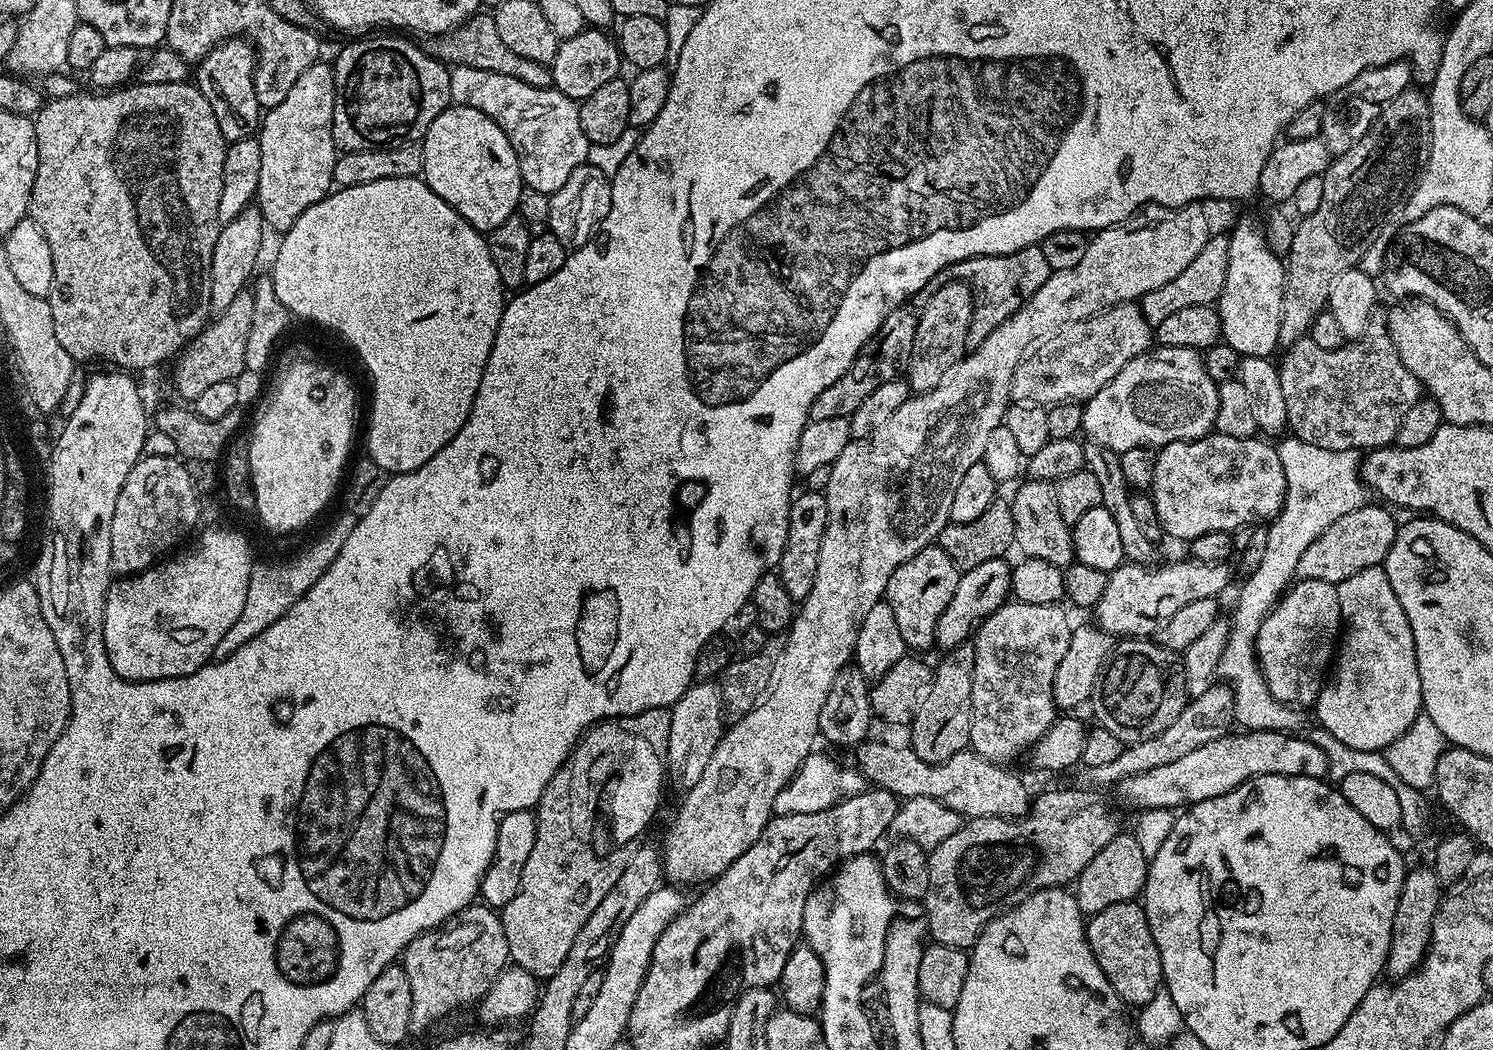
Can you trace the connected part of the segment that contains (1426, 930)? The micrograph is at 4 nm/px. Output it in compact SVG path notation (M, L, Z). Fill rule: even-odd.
M1409 867L1405 871L1402 890L1398 898L1398 910L1394 910L1394 926L1390 934L1390 950L1386 965L1387 975L1392 975L1389 977L1408 976L1423 964L1424 956L1428 953L1430 946L1434 914L1440 905L1441 895L1442 885L1431 867Z

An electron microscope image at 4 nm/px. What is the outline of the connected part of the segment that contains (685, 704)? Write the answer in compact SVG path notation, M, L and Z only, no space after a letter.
M696 682L691 688L687 688L678 698L671 709L670 718L670 742L668 743L668 770L667 779L677 788L680 794L689 792L698 778L706 770L710 757L718 742L726 731L726 713L724 701L720 699L720 689L712 682Z

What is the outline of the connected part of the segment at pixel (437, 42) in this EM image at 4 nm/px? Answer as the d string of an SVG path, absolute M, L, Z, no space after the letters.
M484 15L472 16L457 28L443 32L440 36L423 37L424 52L445 66L465 64L474 66L478 70L490 70L498 74L506 74L510 78L518 78L518 82L526 82L526 86L553 87L551 67L533 62L530 58L522 58L522 54L514 54L514 50L510 50L510 46L502 42L502 37L498 34L498 26L494 26L494 15Z

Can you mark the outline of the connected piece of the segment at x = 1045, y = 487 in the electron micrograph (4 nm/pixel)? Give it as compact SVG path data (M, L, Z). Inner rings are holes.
M1025 479L1025 484L1010 496L1012 513L1014 514L1015 547L1020 548L1020 556L1024 558L1042 558L1042 562L1054 562L1054 566L1067 568L1073 563L1072 529L1062 518L1062 510L1058 510L1056 489L1047 480Z

